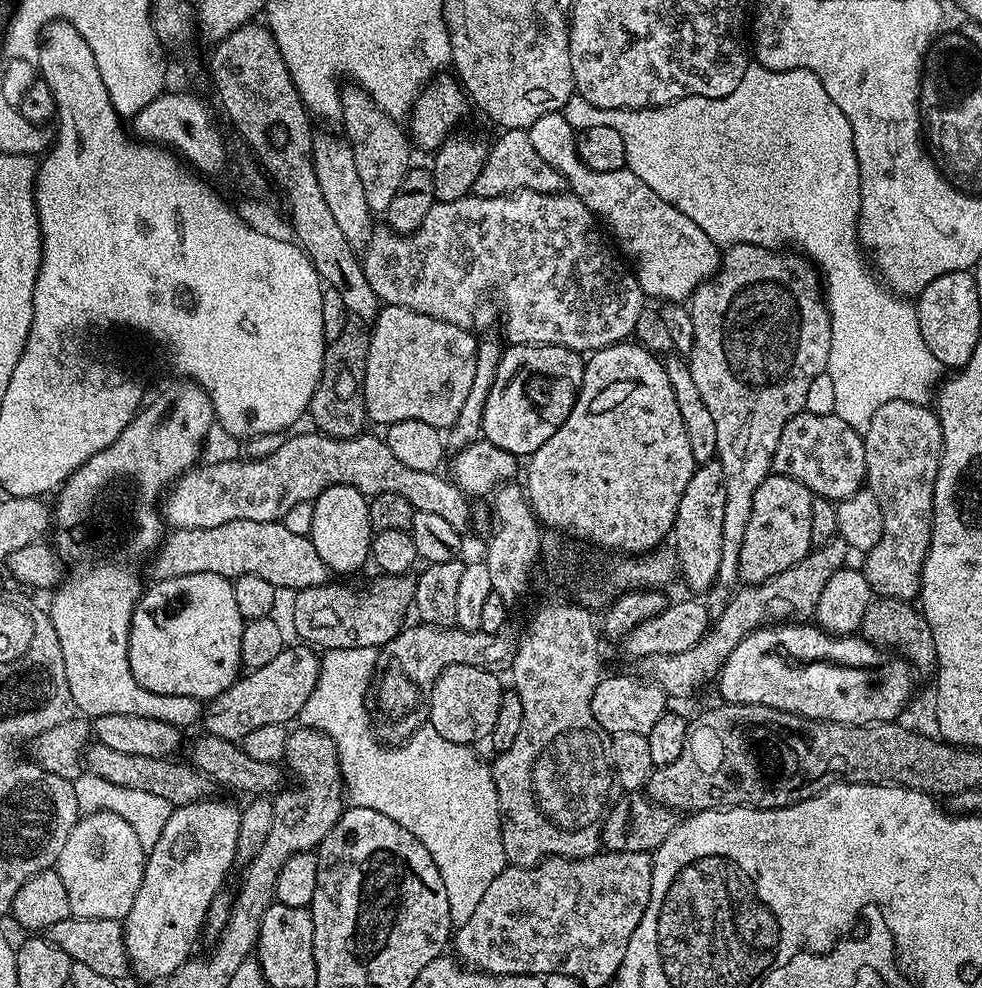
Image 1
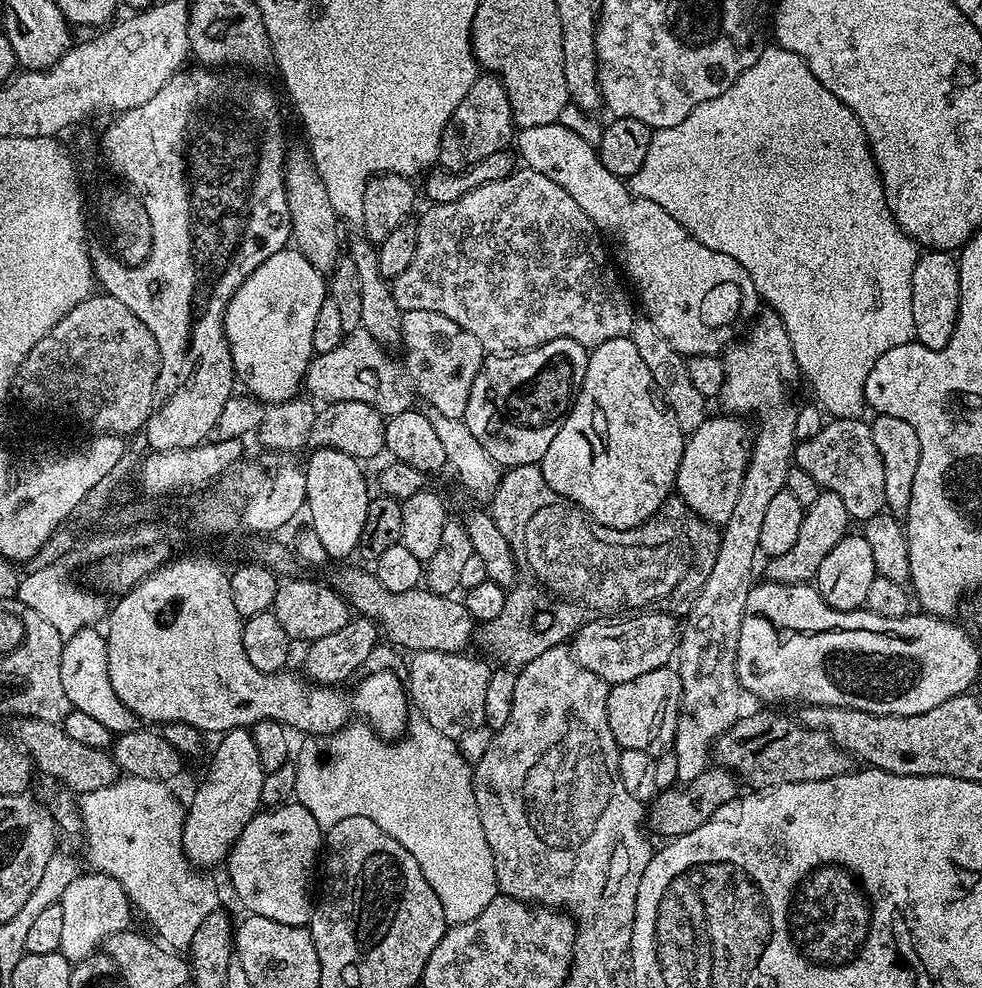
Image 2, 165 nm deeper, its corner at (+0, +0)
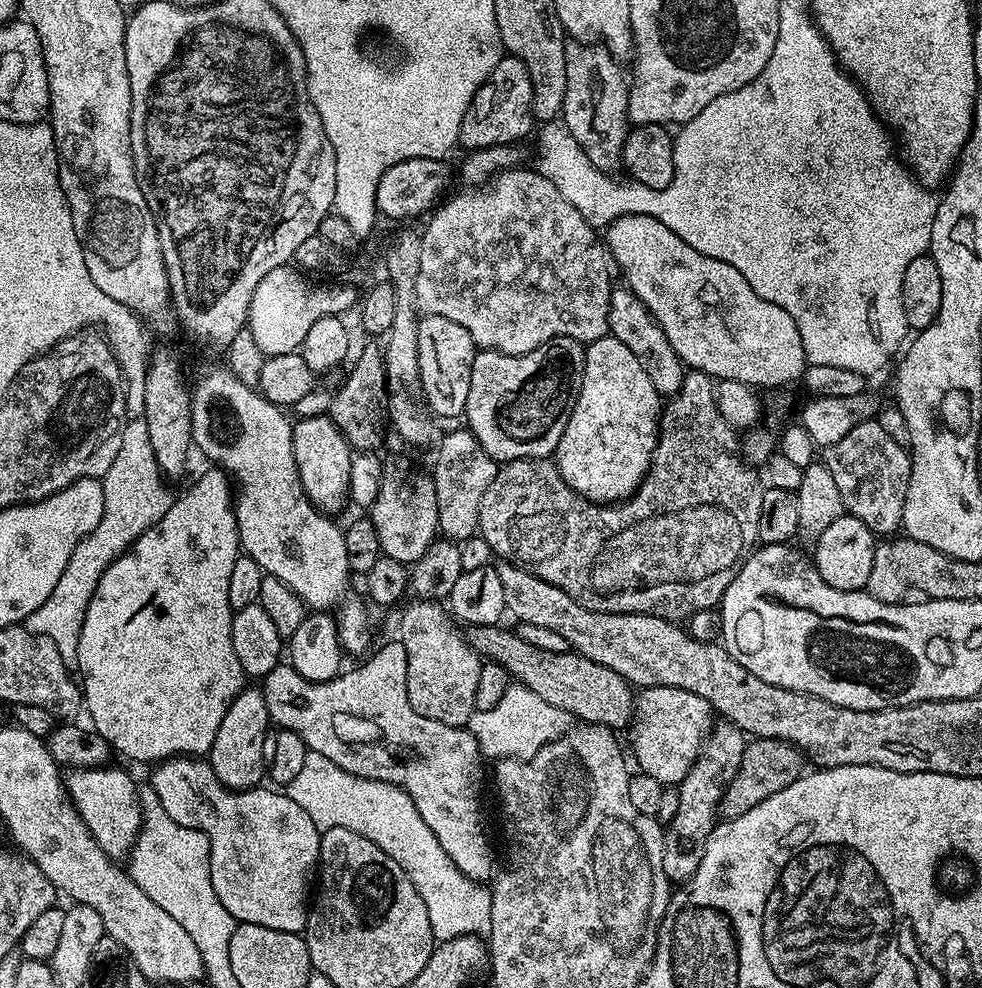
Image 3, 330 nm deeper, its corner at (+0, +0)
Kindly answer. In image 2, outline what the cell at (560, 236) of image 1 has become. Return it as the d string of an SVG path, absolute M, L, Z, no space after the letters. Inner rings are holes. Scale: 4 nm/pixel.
M520 166L498 182L486 182L454 202L433 204L427 210L429 212L421 218L420 224L418 223L418 250L414 254L414 259L410 261L410 266L406 266L406 270L402 270L402 274L398 274L390 284L392 297L394 302L398 302L401 313L410 310L434 310L437 314L445 315L451 321L458 322L458 326L462 326L462 330L474 334L474 338L478 338L478 342L488 354L527 352L530 348L537 348L558 338L570 338L591 350L602 342L610 342L614 338L622 338L631 333L634 300L625 281L623 279L620 281L616 277L617 269L614 267L609 253L608 256L604 253L605 241L597 232L594 222L590 222L590 218L586 218L582 206L578 206L578 202L574 202L574 198L570 198L570 194L566 194L566 190L562 190L562 186L558 186L558 182L550 182L550 178L546 178L546 174L538 174L533 168Z

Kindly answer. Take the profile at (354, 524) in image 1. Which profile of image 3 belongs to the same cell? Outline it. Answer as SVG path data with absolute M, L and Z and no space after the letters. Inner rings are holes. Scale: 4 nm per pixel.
M328 414L305 420L297 419L292 425L292 445L302 490L313 506L325 514L337 514L336 512L342 511L344 503L347 505L350 500L348 487L354 451L335 422Z

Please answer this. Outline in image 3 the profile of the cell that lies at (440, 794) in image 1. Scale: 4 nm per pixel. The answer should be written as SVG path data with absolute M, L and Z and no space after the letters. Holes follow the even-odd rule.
M317 752L306 754L302 770L286 787L286 794L306 814L318 829L345 828L370 838L378 850L390 854L404 873L414 882L418 898L426 902L426 915L430 918L432 939L443 942L459 936L483 937L492 929L490 922L491 891L483 883L464 876L450 860L450 854L442 848L442 842L434 836L434 830L426 826L422 814L414 806L408 792L381 780L358 778L342 766L334 766L330 758Z

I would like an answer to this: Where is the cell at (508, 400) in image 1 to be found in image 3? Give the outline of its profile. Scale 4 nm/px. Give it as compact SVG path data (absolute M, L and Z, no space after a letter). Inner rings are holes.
M556 336L521 356L477 351L463 419L490 458L497 462L538 460L555 453L582 390L584 349L579 340Z

